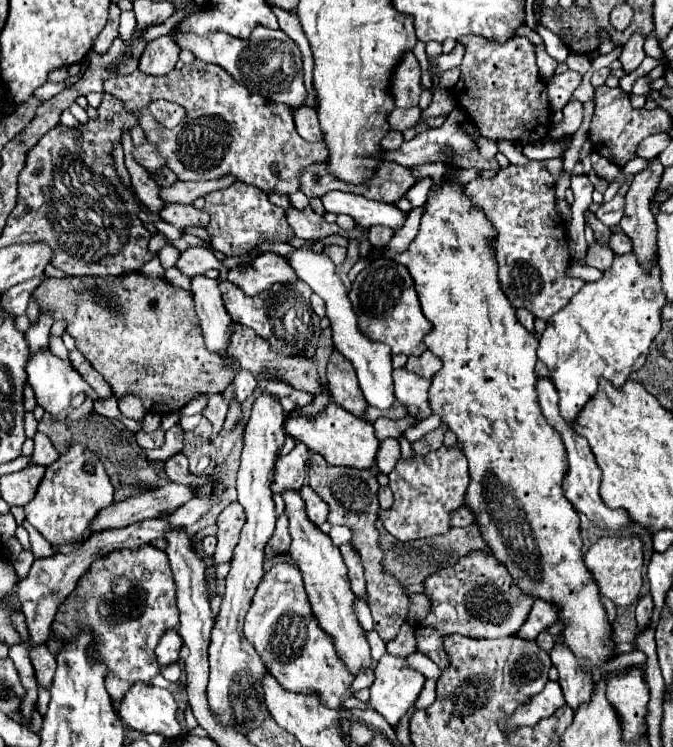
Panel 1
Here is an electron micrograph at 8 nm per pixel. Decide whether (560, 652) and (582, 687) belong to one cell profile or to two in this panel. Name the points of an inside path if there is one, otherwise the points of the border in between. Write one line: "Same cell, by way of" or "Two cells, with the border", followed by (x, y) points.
Same cell, by way of (578, 685)

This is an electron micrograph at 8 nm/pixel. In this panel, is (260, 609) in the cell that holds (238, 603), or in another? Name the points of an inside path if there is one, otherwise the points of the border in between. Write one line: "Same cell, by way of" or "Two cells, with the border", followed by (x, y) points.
Two cells, with the border (266, 573), (251, 600), (243, 626), (245, 638), (253, 645), (257, 654), (261, 657), (266, 671)

